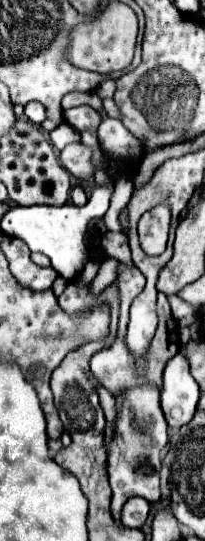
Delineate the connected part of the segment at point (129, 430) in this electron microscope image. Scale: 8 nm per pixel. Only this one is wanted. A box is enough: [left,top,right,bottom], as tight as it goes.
[108,383,168,519]

